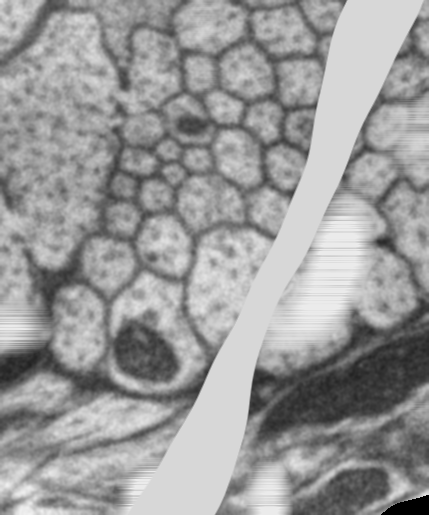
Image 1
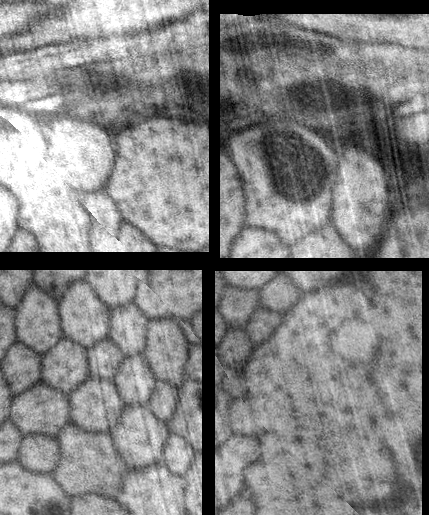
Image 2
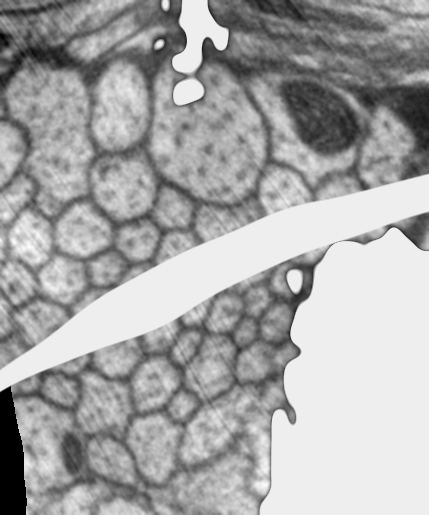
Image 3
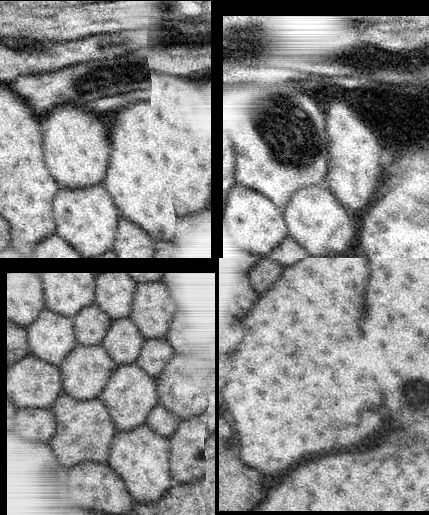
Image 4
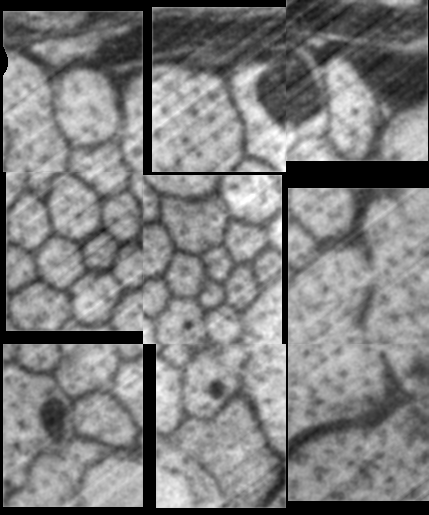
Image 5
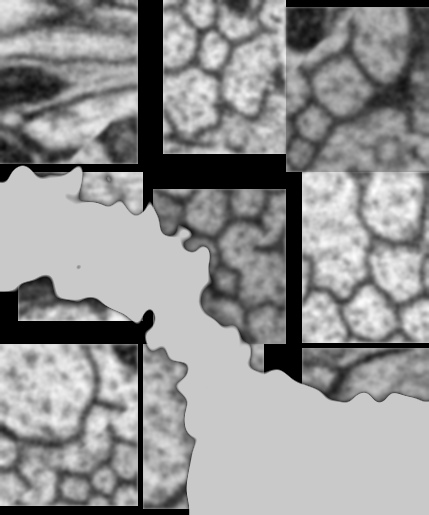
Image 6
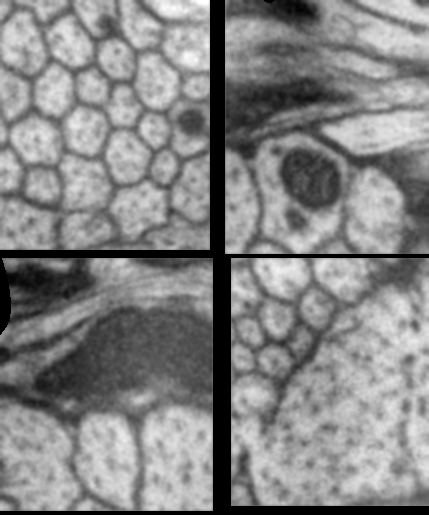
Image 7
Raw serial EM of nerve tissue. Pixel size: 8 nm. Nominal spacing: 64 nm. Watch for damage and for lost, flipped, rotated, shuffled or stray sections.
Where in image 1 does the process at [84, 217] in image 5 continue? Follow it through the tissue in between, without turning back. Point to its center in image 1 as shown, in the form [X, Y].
[371, 173]

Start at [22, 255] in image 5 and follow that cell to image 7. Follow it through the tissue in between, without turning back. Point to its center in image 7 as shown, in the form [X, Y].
[14, 94]

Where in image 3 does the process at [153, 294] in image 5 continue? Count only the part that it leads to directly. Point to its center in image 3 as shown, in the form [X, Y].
[187, 345]

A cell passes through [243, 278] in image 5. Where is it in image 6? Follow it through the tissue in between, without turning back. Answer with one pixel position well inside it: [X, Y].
[128, 501]

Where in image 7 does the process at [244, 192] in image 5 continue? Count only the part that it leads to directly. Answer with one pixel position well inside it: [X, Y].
[280, 269]

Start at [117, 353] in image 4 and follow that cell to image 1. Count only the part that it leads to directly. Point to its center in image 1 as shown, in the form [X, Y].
[263, 119]

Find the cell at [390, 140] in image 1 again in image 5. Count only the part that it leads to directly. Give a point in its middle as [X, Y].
[60, 263]

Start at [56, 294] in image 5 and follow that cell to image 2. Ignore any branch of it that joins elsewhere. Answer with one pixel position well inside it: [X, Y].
[41, 410]

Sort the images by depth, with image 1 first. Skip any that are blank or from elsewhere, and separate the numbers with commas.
1, 7, 6, 2, 3, 4, 5

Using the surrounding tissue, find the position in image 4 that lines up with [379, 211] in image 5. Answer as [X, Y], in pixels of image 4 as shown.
[375, 221]

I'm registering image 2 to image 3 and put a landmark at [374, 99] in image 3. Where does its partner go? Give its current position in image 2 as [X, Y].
[336, 131]

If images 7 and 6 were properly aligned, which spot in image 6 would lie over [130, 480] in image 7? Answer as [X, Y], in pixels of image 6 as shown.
[421, 224]

